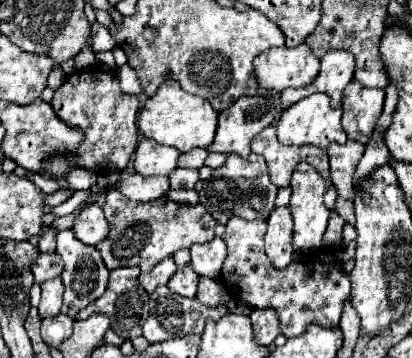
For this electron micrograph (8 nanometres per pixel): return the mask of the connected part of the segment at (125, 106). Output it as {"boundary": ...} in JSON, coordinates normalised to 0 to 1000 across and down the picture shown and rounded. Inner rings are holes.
{"boundary":[[[235,190],[187,196],[182,207],[163,212],[163,223],[133,251],[124,296],[153,341],[206,363],[211,385],[197,402],[187,436],[187,458],[197,458],[197,469],[226,480],[260,480],[260,469],[303,475],[337,391],[337,279],[333,268],[303,263],[289,246],[289,218],[274,212],[274,201],[250,201]]]}

